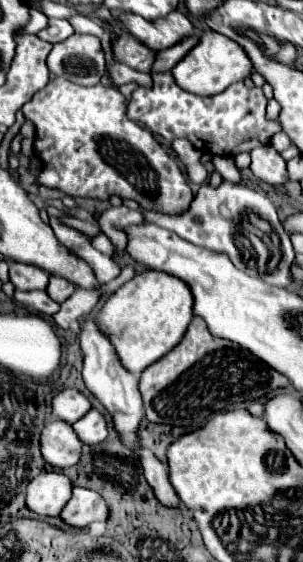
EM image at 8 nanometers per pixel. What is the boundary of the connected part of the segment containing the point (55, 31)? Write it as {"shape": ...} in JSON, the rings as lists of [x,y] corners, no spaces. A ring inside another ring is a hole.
{"shape":[[[50,19],[48,27],[42,29],[38,33],[38,37],[48,43],[58,43],[58,41],[64,41],[66,37],[70,37],[72,33],[74,33],[74,29],[70,27],[70,23],[66,19]]]}

